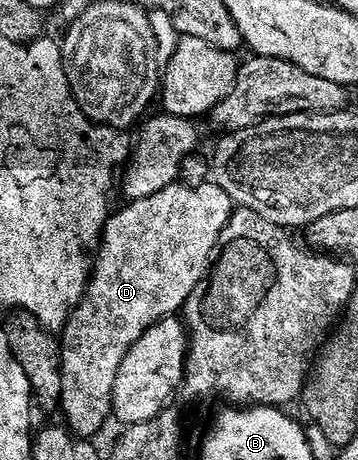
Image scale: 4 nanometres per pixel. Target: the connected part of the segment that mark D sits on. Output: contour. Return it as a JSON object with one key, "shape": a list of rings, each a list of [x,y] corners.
{"shape":[[[177,183],[166,187],[162,191],[158,191],[158,195],[150,195],[150,199],[142,199],[141,201],[133,201],[125,204],[125,209],[120,209],[109,216],[107,223],[104,225],[104,233],[100,236],[100,247],[96,250],[94,264],[90,274],[86,296],[80,300],[76,310],[72,312],[68,318],[67,325],[62,330],[62,344],[60,346],[60,370],[62,371],[62,395],[60,396],[60,409],[68,422],[67,428],[71,430],[77,438],[92,439],[95,433],[107,423],[108,417],[113,416],[112,411],[112,392],[114,391],[114,383],[116,382],[116,370],[122,367],[122,359],[126,359],[126,355],[130,351],[130,347],[134,347],[134,343],[138,343],[138,339],[142,339],[142,335],[146,335],[146,331],[150,331],[150,327],[154,327],[162,320],[163,317],[171,317],[179,314],[180,308],[187,303],[192,297],[192,292],[201,285],[209,276],[210,262],[213,260],[214,254],[217,252],[220,244],[220,236],[222,231],[228,225],[227,221],[220,221],[220,205],[224,205],[224,201],[232,201],[230,195],[226,195],[226,191],[222,191],[214,183],[208,185],[200,185],[197,189],[191,189],[188,185]]]}

